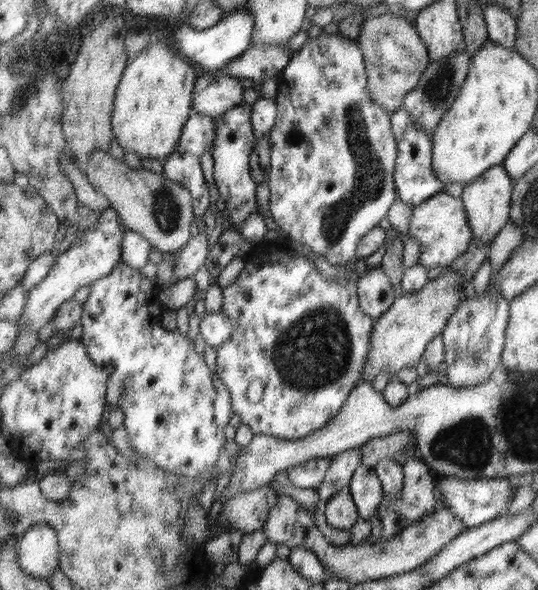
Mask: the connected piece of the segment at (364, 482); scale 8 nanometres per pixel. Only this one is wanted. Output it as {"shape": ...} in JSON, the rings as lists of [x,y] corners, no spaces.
{"shape":[[[361,465],[353,475],[349,489],[357,504],[360,517],[367,521],[373,519],[385,496],[381,478],[376,475],[373,469]]]}

